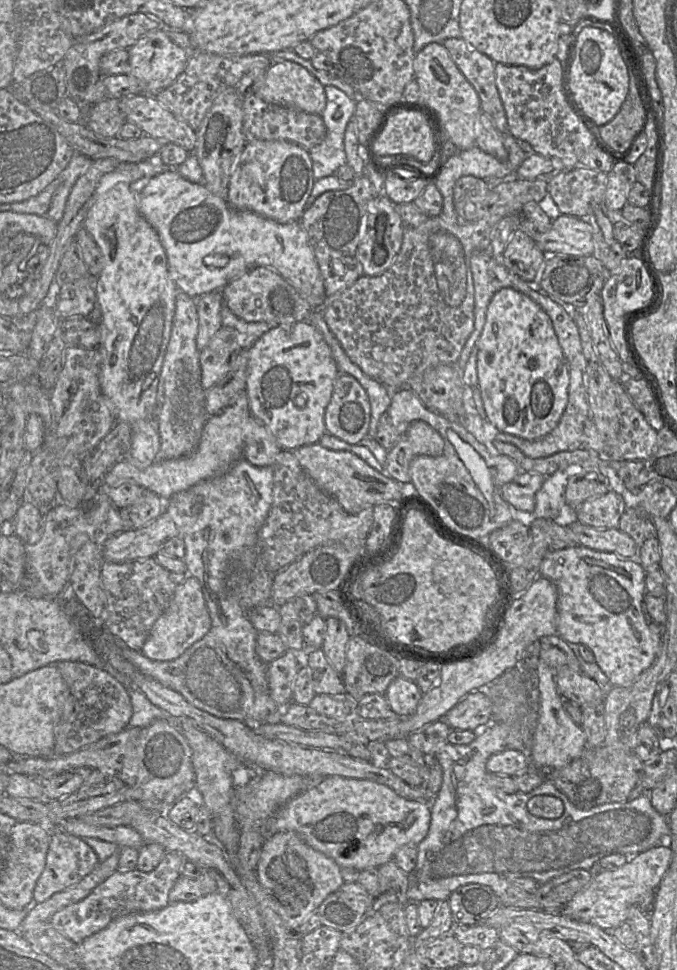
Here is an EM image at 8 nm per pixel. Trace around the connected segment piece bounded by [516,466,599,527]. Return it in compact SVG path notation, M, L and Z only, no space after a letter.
M569 466L567 469L556 472L549 476L543 476L542 487L535 496L535 507L533 512L516 510L516 520L526 526L530 526L536 518L553 520L559 516L565 502L565 488L569 476L582 471L599 471L597 468L582 468L580 466Z

